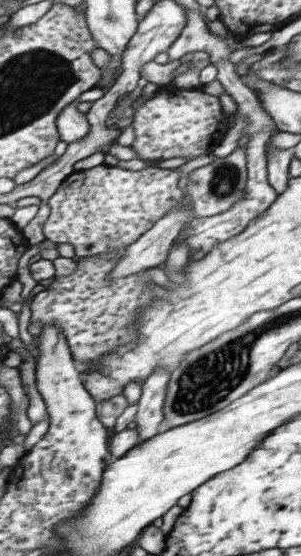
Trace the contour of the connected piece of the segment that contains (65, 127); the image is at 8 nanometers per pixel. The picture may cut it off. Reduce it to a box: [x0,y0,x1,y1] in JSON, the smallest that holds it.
[55,100,89,144]

